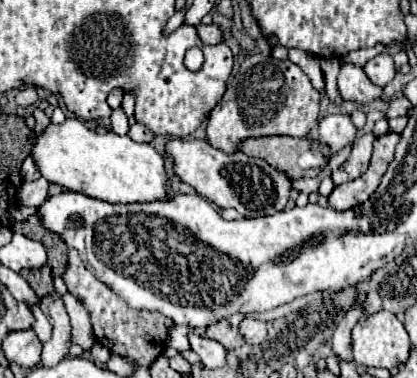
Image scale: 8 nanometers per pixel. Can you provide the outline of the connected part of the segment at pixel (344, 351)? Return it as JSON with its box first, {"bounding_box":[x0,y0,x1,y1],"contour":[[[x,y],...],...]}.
{"bounding_box":[332,303,364,361],"contour":[[[356,303],[346,315],[344,315],[344,319],[338,323],[338,327],[336,327],[336,331],[334,331],[334,337],[332,337],[332,351],[334,351],[334,355],[338,357],[338,359],[342,359],[342,361],[352,361],[354,357],[352,357],[352,347],[350,347],[350,343],[352,343],[352,327],[358,323],[358,319],[362,317],[364,313],[362,313],[362,307]]]}

